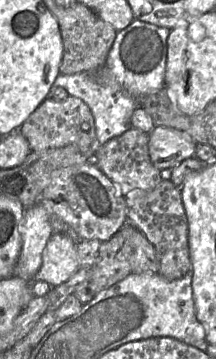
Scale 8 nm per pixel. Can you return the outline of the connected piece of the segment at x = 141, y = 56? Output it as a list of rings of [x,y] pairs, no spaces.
[[[134,19],[126,28],[117,31],[114,43],[103,66],[74,75],[59,74],[47,98],[55,89],[64,88],[69,96],[77,97],[90,108],[98,145],[107,143],[130,128],[133,111],[143,98],[165,86],[168,37],[170,29]]]

